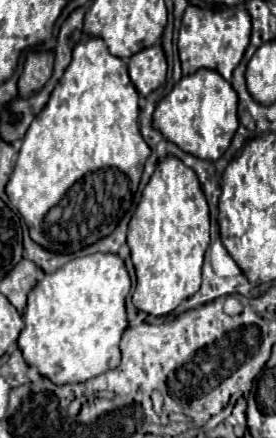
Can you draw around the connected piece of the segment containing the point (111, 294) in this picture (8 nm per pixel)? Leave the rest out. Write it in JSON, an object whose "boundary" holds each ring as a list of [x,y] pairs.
{"boundary":[[[89,254],[75,258],[61,266],[57,272],[45,274],[41,282],[29,292],[27,308],[23,312],[25,328],[19,334],[19,348],[29,366],[35,366],[41,376],[49,378],[55,384],[71,384],[71,382],[87,382],[111,368],[117,368],[121,362],[119,340],[123,330],[127,328],[125,314],[125,296],[129,294],[131,278],[125,268],[125,262],[117,254]]]}

